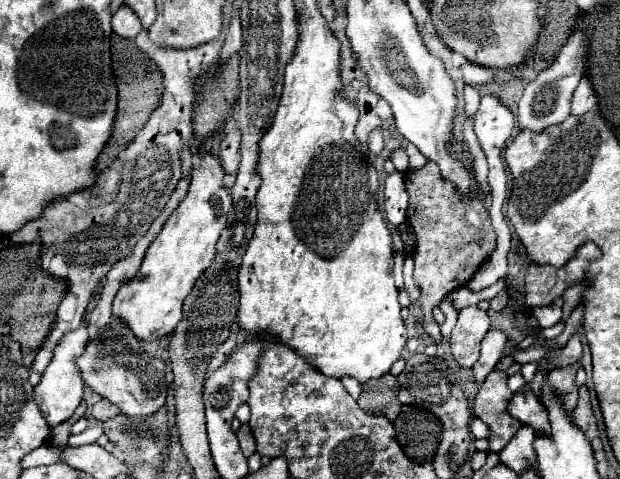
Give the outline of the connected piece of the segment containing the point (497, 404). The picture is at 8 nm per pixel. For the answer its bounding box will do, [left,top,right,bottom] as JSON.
[474,371,522,453]

